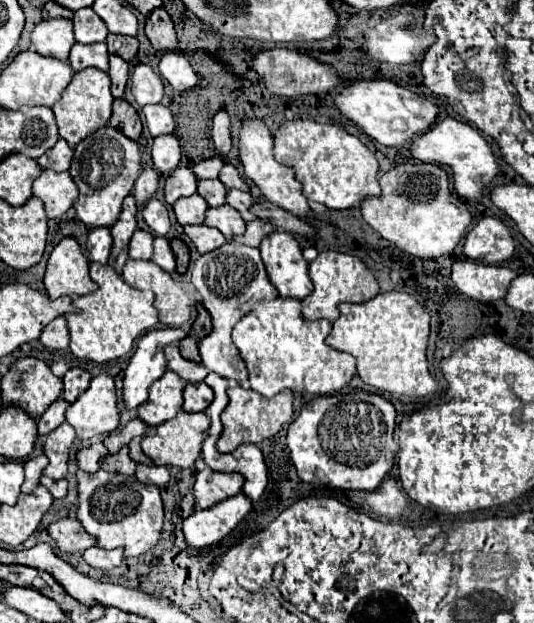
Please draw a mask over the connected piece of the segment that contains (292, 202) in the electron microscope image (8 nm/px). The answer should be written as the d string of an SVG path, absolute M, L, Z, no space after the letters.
M258 118L244 120L244 126L242 126L240 138L238 138L238 152L240 152L240 160L244 164L244 176L250 178L260 188L260 192L266 200L270 200L272 204L284 208L286 212L290 212L298 218L310 216L308 200L302 196L302 186L294 178L294 170L288 166L282 166L274 160L272 136L270 136L270 132L262 120L258 120Z

